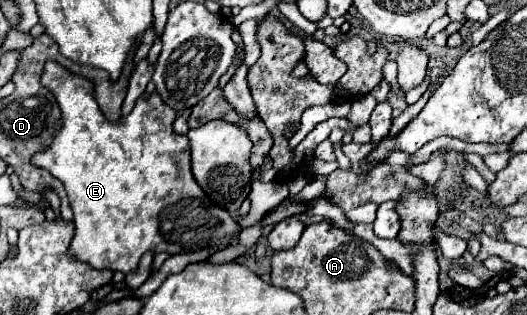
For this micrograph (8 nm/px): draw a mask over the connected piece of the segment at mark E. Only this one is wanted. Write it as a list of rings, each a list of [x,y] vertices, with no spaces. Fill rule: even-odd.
[[[47,60],[47,64],[45,64],[45,68],[43,68],[43,74],[41,74],[41,84],[47,88],[47,90],[51,90],[51,94],[55,96],[55,100],[57,100],[57,104],[59,104],[59,108],[61,108],[61,120],[63,120],[63,126],[61,126],[61,130],[55,134],[55,138],[51,140],[51,144],[47,146],[47,148],[43,148],[43,150],[39,150],[33,158],[31,158],[31,162],[33,162],[33,166],[37,166],[37,168],[45,168],[51,176],[55,176],[63,186],[65,186],[65,190],[67,190],[67,198],[69,198],[69,206],[71,206],[71,210],[73,210],[73,214],[75,214],[75,218],[73,218],[73,224],[75,224],[75,238],[73,238],[73,242],[71,242],[71,254],[75,254],[75,258],[77,260],[81,260],[81,262],[87,262],[89,266],[93,266],[93,268],[109,268],[109,270],[121,270],[123,274],[127,274],[127,272],[133,272],[133,270],[137,270],[137,264],[139,264],[139,258],[147,252],[147,250],[153,250],[155,254],[159,254],[159,252],[169,252],[169,254],[175,254],[175,252],[191,252],[191,250],[197,250],[197,248],[207,248],[207,246],[211,246],[211,244],[215,244],[215,242],[219,242],[223,236],[227,236],[227,234],[235,234],[237,230],[239,230],[239,224],[237,224],[237,220],[225,210],[225,208],[221,208],[221,206],[217,206],[217,204],[213,204],[209,198],[207,198],[207,194],[201,190],[201,186],[195,182],[195,178],[193,178],[193,174],[191,174],[191,160],[189,160],[189,140],[187,140],[187,136],[181,136],[181,134],[175,134],[173,132],[173,122],[175,122],[175,110],[173,108],[169,108],[161,98],[159,98],[159,94],[157,92],[153,92],[153,94],[143,94],[137,102],[135,102],[135,108],[127,114],[127,116],[123,116],[123,118],[119,118],[119,122],[109,122],[105,116],[103,116],[103,112],[99,110],[99,106],[97,106],[97,102],[95,102],[95,96],[93,96],[93,80],[89,80],[89,78],[85,78],[85,76],[79,76],[79,74],[71,74],[67,68],[63,68],[59,62],[55,62],[55,60]]]

